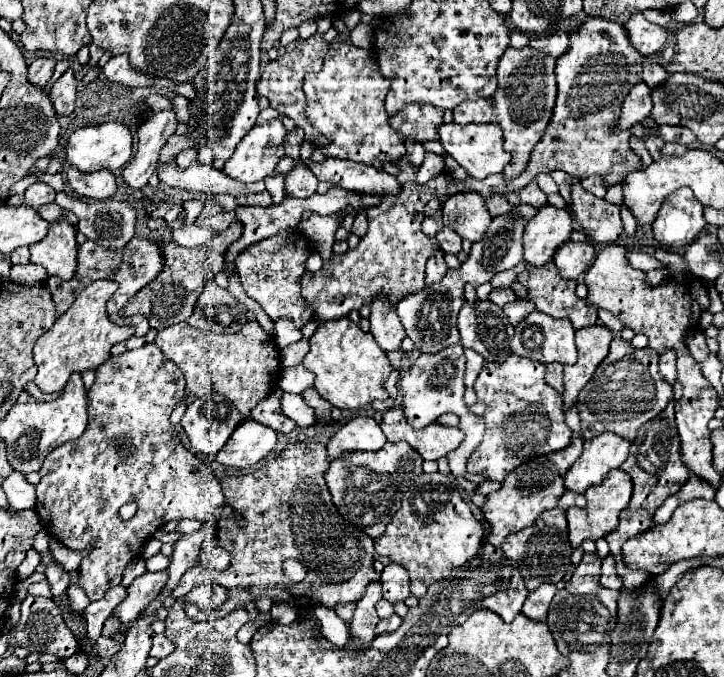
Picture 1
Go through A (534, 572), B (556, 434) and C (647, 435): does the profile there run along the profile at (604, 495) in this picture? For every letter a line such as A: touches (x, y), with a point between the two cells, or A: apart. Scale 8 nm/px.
A: touches (567, 526)
B: apart
C: touches (628, 502)

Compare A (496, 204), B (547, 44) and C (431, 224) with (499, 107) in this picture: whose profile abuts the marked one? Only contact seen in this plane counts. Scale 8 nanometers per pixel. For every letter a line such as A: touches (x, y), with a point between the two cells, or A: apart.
A: apart
B: touches (542, 51)
C: apart

